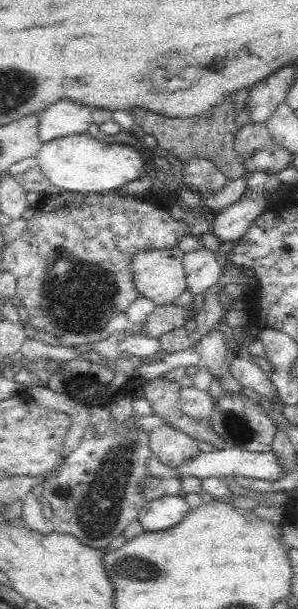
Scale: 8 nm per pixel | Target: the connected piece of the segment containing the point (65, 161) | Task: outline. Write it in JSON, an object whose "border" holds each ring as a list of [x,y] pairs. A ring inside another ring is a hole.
{"border":[[[87,132],[67,135],[42,143],[37,152],[36,164],[49,182],[61,191],[75,194],[105,194],[123,185],[146,177],[149,168],[145,166],[144,151],[128,144],[107,144],[99,137],[91,137]]]}

